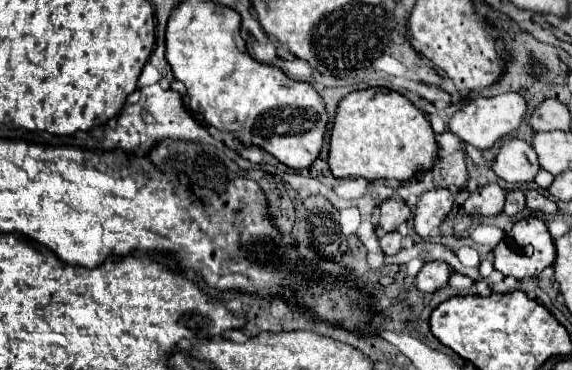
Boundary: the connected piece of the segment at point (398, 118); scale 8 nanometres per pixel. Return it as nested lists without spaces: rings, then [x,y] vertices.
[[[371,87],[353,91],[337,103],[337,113],[329,137],[329,169],[335,177],[397,179],[401,183],[427,171],[437,157],[437,143],[423,111],[413,107],[403,95]]]

